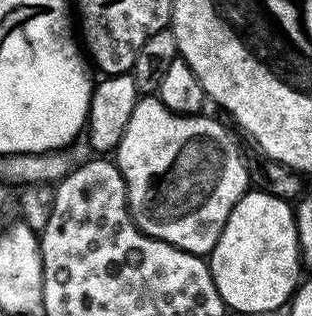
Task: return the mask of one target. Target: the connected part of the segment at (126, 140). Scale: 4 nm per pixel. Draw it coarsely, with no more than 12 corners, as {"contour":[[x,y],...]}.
{"contour":[[139,98],[118,146],[134,224],[206,257],[251,190],[233,133]]}

